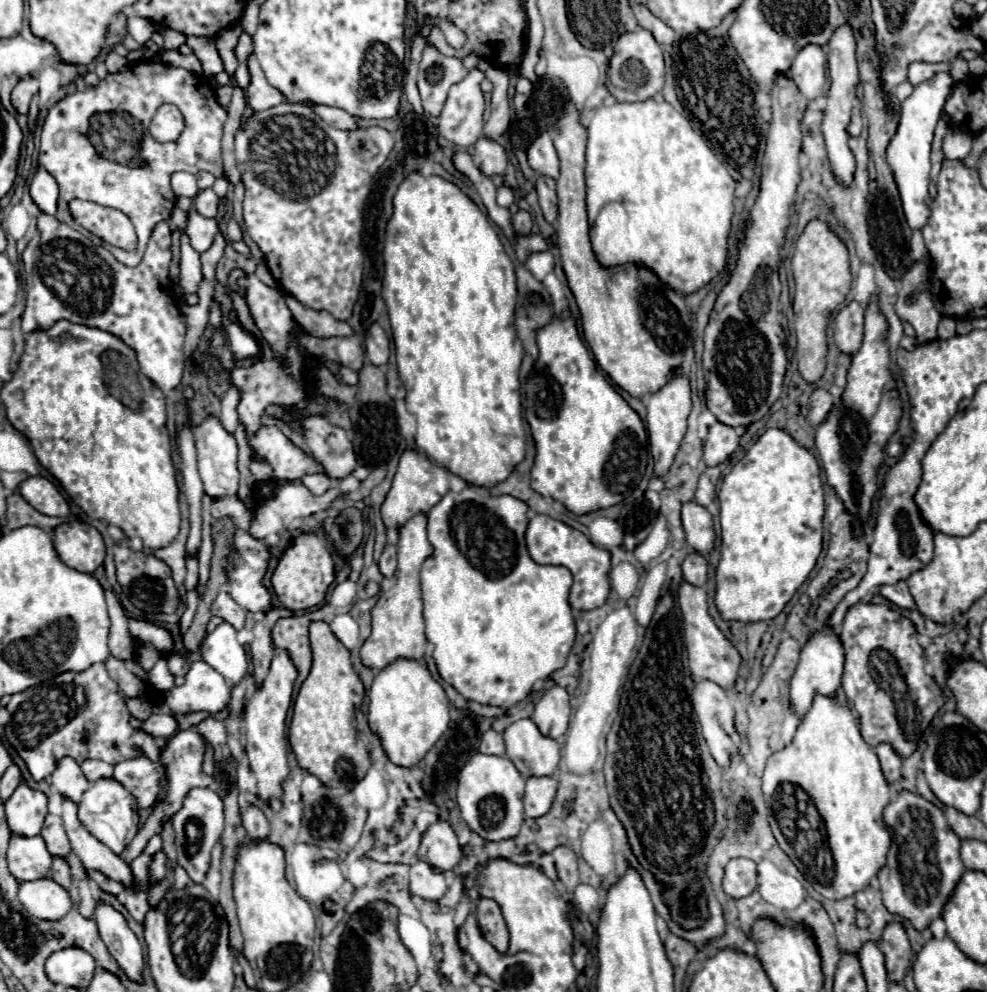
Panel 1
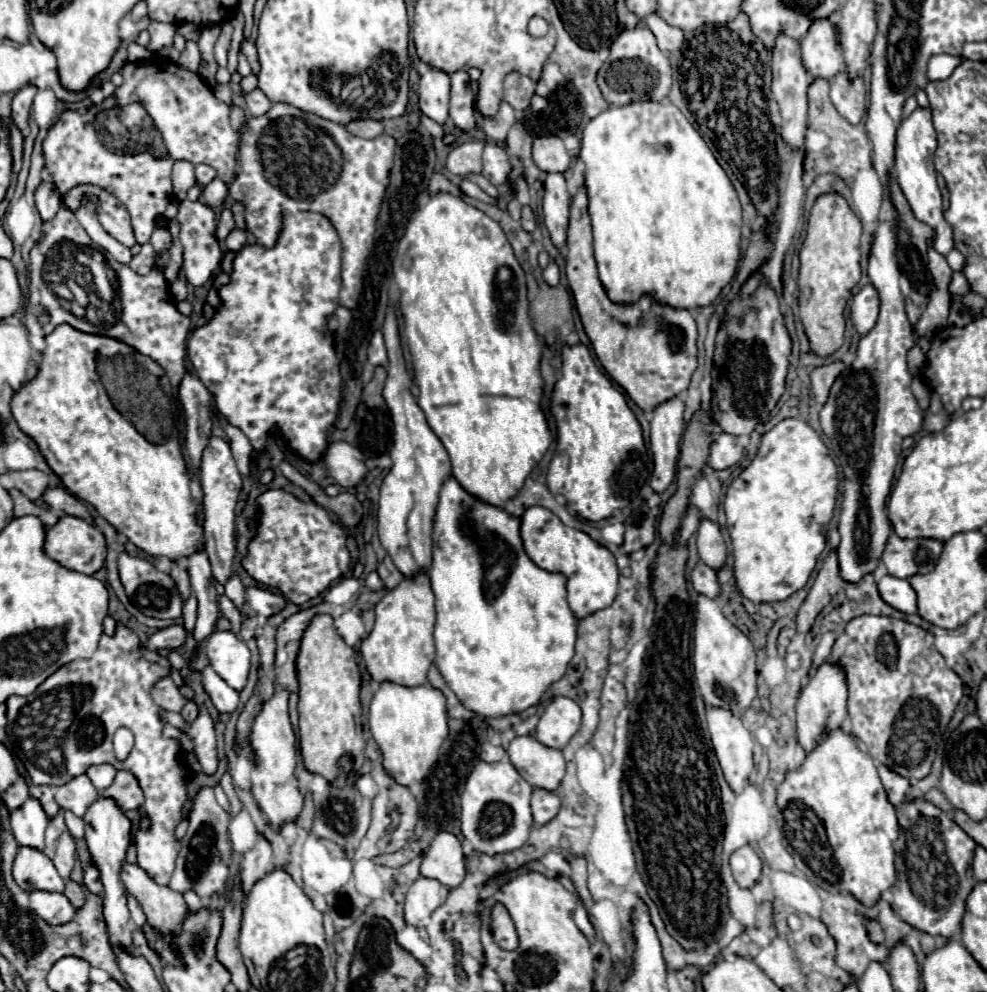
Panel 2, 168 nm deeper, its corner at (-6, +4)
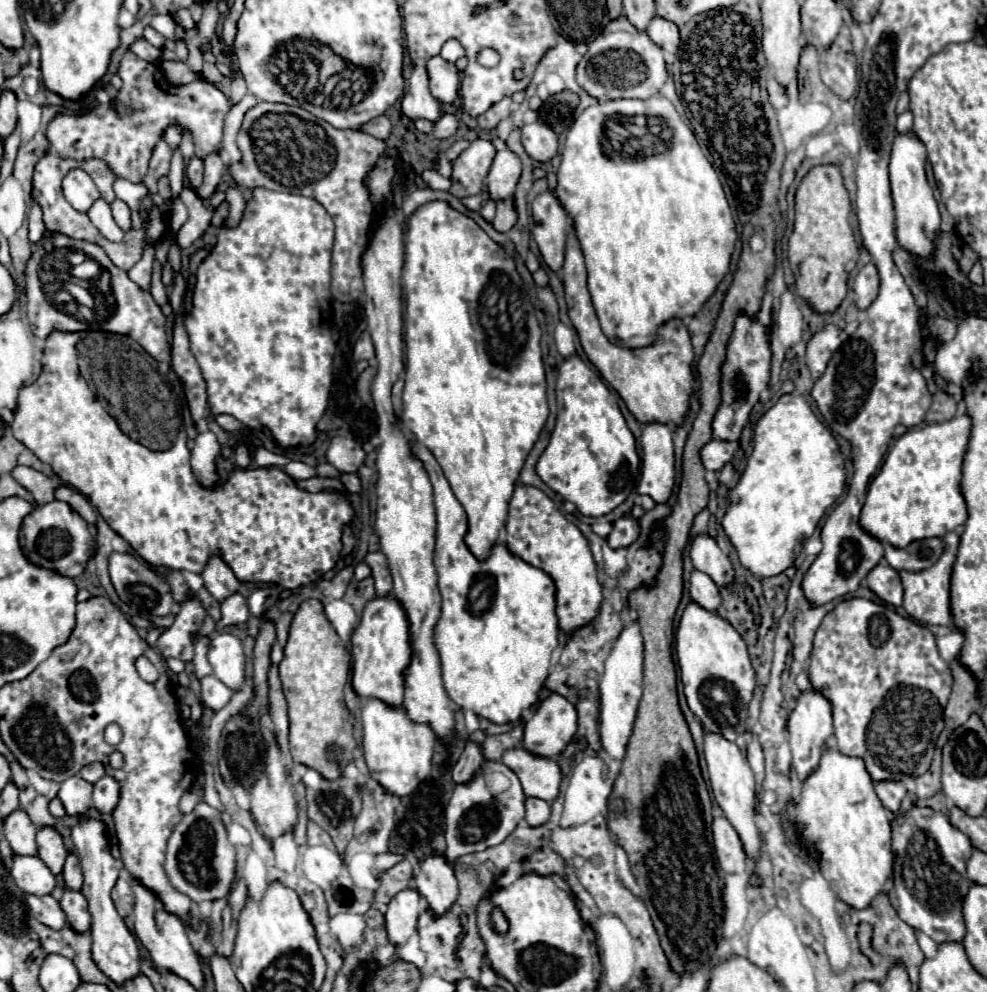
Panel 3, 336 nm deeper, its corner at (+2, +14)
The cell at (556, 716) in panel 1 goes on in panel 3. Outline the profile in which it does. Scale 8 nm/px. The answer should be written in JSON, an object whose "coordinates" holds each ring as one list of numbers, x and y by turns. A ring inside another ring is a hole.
{"coordinates":[[561,694,547,696,533,718,525,722,525,750,543,756,559,756,577,730,577,710]]}

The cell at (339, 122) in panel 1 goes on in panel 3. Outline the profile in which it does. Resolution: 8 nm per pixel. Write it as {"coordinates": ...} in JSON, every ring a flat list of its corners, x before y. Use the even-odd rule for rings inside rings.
{"coordinates":[[377,116,377,118,373,118,371,122,363,124,361,130,367,132,367,134,371,134,371,136,375,136,375,138,385,140,385,138,389,136,389,132,391,132,391,122,389,122,387,116]]}

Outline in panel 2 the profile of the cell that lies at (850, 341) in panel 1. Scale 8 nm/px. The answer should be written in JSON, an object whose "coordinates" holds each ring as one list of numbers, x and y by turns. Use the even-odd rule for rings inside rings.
{"coordinates":[[867,284,855,294,851,304,851,320,855,330,859,334,867,334,875,326,877,316,879,316,879,296,875,286]]}

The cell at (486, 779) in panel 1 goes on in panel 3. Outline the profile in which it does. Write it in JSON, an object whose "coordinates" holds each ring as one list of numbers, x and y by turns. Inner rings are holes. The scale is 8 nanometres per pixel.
{"coordinates":[[487,760,473,780,455,786,453,796,445,808,447,820,445,856,449,858,449,862,453,862,463,854,483,852,485,848,501,844,523,820,523,816,525,816,525,794,519,784,519,778,505,764]]}

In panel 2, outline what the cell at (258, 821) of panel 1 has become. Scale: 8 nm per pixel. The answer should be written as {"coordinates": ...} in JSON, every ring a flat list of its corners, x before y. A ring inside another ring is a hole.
{"coordinates":[[259,834,255,848,243,854,243,864,241,864,241,890,243,890,245,896,255,886,255,880,261,880,271,870,271,866,273,866,271,844]]}

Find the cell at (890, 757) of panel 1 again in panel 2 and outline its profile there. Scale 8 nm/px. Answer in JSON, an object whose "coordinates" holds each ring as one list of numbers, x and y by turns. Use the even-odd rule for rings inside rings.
{"coordinates":[[877,764,879,766,879,776,881,776,881,782,883,782,883,788,885,788,885,794,887,794,887,800,893,804,893,806,899,806,905,802,907,798,907,792,909,792,909,780,907,778,901,778,899,774,887,770,883,764]]}

